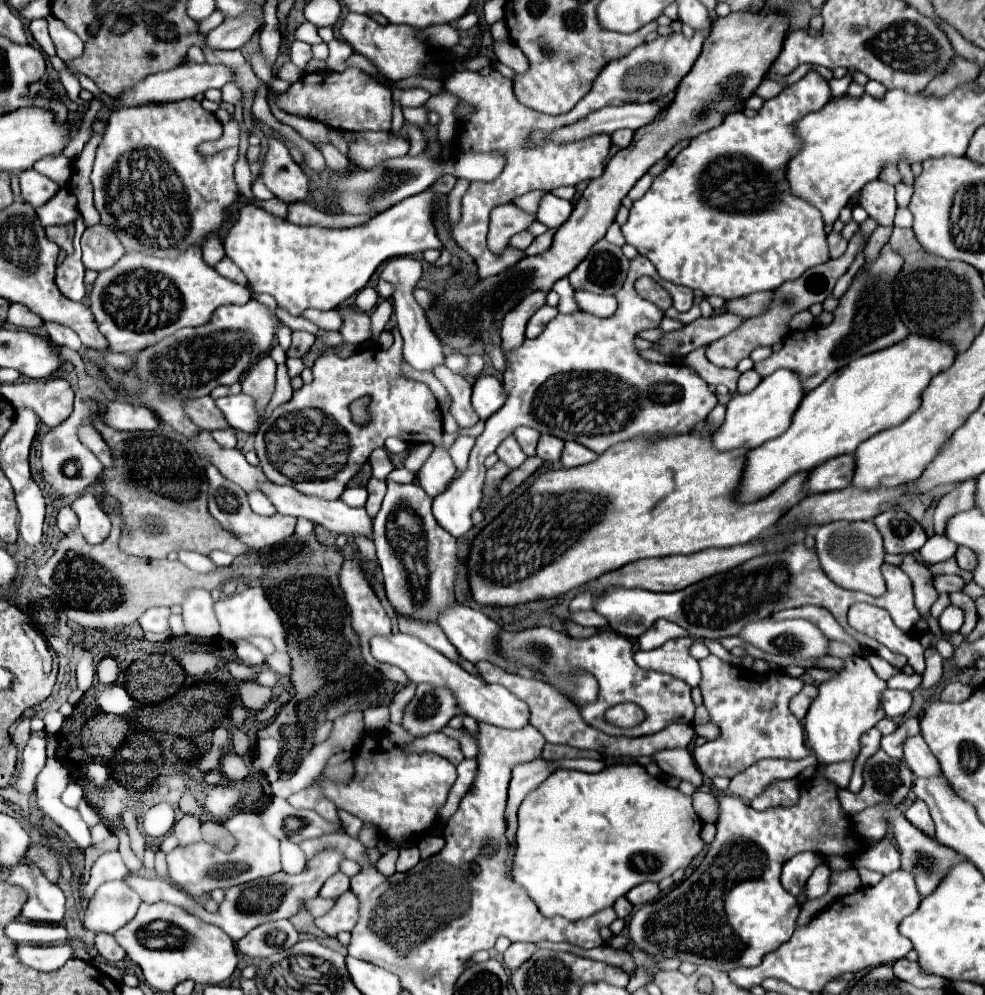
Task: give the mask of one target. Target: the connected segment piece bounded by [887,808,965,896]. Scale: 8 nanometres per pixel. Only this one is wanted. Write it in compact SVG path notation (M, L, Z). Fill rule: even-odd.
M897 808L887 812L887 822L889 826L893 828L893 834L895 834L895 842L901 850L901 868L903 870L909 870L913 876L915 876L915 882L917 882L917 888L921 892L921 896L927 896L935 890L935 886L943 880L943 876L947 874L947 870L959 862L959 860L965 860L965 856L957 854L955 850L939 844L937 840L925 836L921 830L917 830Z

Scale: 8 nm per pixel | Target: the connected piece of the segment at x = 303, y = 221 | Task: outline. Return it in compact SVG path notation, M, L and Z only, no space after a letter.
M295 202L289 206L289 214L287 220L299 226L329 226L329 228L341 228L341 226L357 226L357 224L365 224L367 220L371 220L375 216L375 212L371 214L363 214L363 216L353 216L353 214L325 214L315 210L311 204L307 202Z

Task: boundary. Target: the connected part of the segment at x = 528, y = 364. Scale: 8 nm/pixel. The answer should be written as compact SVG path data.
M637 256L631 260L631 268L629 268L623 288L615 294L619 308L611 318L597 318L589 312L557 314L547 324L547 328L541 332L541 336L537 336L533 340L525 338L523 344L519 348L515 348L515 352L505 354L503 384L507 390L507 402L503 404L503 408L499 412L495 412L485 422L485 430L477 438L477 442L471 450L469 470L465 474L461 474L459 478L455 478L447 486L447 490L443 494L435 496L435 500L433 500L433 516L451 536L461 538L471 530L471 526L473 526L471 514L481 504L481 490L483 490L483 480L485 480L483 460L489 454L493 454L497 450L497 446L507 436L511 436L511 432L519 426L529 426L541 434L559 436L561 440L575 440L575 442L587 446L589 450L603 454L607 448L615 446L617 442L625 442L625 440L631 440L641 434L657 434L657 432L659 434L685 434L695 424L703 422L709 416L709 412L715 408L717 396L709 390L707 382L697 372L693 372L687 366L647 362L637 354L637 350L633 346L633 338L637 336L637 332L647 330L647 328L657 328L663 318L663 310L659 310L655 304L643 300L635 292L633 284L641 276L651 276L655 282L659 282L673 296L673 306L679 312L687 312L693 306L691 288L669 284L667 280L663 280L657 274L655 266L645 256Z

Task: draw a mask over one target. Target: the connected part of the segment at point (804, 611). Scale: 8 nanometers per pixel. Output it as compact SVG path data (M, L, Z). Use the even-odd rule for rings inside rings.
M799 606L795 610L783 610L777 612L775 618L783 620L783 618L807 618L809 622L813 622L825 636L827 640L837 640L837 642L845 642L849 644L857 654L863 654L865 648L853 638L847 636L847 632L841 628L841 624L831 616L831 612L827 612L827 608L821 606Z

